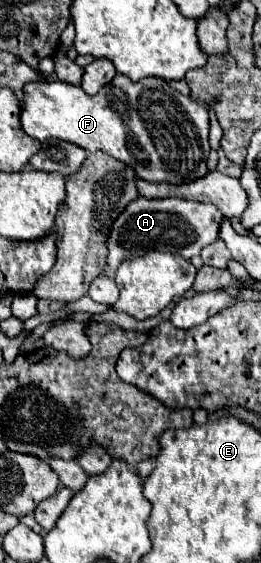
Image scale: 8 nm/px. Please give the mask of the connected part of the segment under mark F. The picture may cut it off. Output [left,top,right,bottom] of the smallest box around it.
[19,75,209,183]

